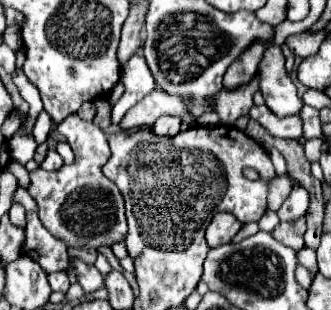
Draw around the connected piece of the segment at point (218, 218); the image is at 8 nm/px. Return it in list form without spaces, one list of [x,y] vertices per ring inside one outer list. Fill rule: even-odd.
[[[219,212],[213,216],[213,220],[207,226],[207,244],[209,248],[221,246],[221,244],[229,244],[233,240],[233,236],[239,232],[241,222],[231,216],[229,212]]]

